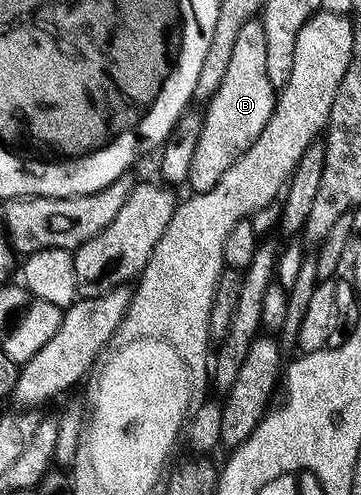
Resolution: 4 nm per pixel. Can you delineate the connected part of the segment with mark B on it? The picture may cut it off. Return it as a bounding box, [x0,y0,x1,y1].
[188,18,276,192]

